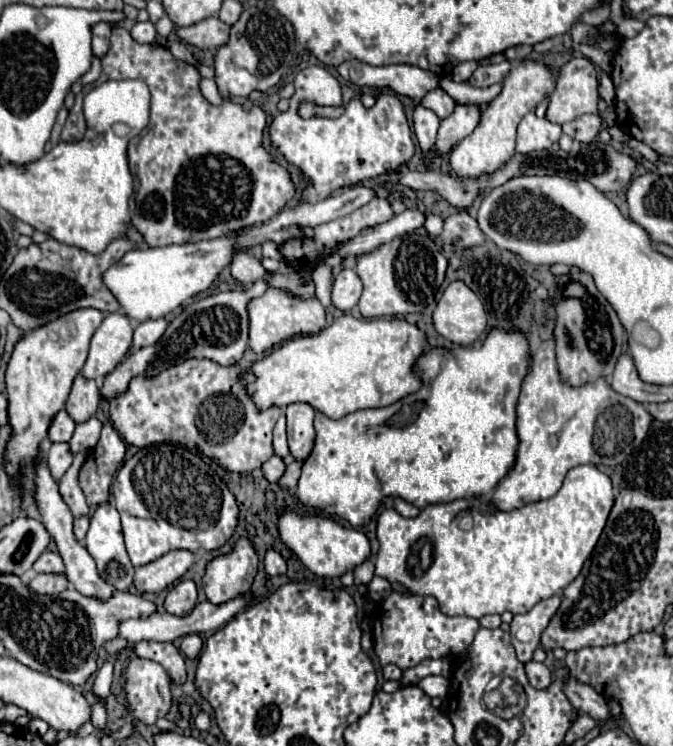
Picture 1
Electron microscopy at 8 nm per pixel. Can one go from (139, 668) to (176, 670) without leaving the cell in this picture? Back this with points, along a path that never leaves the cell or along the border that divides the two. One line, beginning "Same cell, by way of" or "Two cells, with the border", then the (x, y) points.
Two cells, with the border (133, 655), (160, 663), (165, 668), (165, 671), (167, 671), (167, 673), (169, 674), (169, 677), (171, 678), (174, 687)

